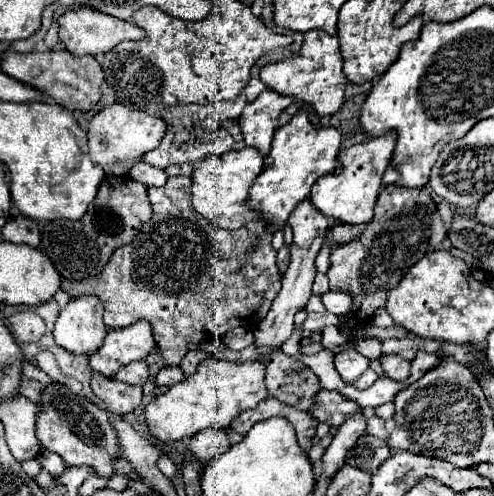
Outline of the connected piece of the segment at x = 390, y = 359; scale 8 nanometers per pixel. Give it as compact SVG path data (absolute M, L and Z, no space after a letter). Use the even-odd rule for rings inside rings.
M387 355L387 357L381 357L381 365L383 365L387 377L393 379L395 383L405 383L407 381L411 361L405 361L403 357L397 357L397 355Z

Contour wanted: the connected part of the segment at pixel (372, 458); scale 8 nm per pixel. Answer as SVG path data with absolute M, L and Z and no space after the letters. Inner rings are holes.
M363 433L359 441L353 445L353 449L347 453L347 465L373 473L389 455L391 451L387 443L383 443L377 437L371 437L369 433Z

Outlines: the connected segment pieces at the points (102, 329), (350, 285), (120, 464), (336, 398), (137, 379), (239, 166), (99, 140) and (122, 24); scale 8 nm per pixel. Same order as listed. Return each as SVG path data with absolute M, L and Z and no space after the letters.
M95 295L75 297L59 311L55 323L55 341L71 353L91 355L97 351L107 335L107 325L103 323L103 303Z
M385 185L375 205L375 217L365 225L361 235L345 245L331 249L331 267L327 271L331 291L349 291L355 295L351 317L343 317L347 325L371 319L377 307L385 307L387 291L391 291L403 275L413 267L429 249L431 217L437 203L431 193L423 189L407 189L401 185Z
M115 457L115 473L117 475L125 475L125 477L139 477L137 469L129 465L129 461L125 457Z
M321 389L321 393L317 393L315 397L315 407L311 409L311 415L321 421L327 423L331 429L337 429L339 425L343 425L343 421L347 421L349 415L357 413L359 405L345 399L343 395L335 393L335 391L325 391Z
M133 361L129 365L123 365L123 369L119 369L115 375L111 375L111 379L131 383L131 385L143 385L147 381L147 377L149 377L149 371L147 371L145 361Z
M245 147L241 151L227 151L219 157L207 157L199 163L195 163L193 169L193 185L191 185L191 193L193 193L193 207L197 213L201 213L203 217L207 217L213 225L221 227L221 229L239 229L241 225L245 225L251 219L261 219L261 213L253 211L247 205L247 197L249 197L249 189L253 185L253 181L257 179L257 175L263 169L263 155L257 153L257 149Z
M113 103L103 107L89 121L89 157L93 163L101 165L107 175L125 175L129 167L141 159L143 153L155 149L165 133L165 121L161 117L149 115L139 109L131 109L125 103Z
M79 7L73 11L67 11L63 17L59 17L59 39L65 43L65 47L73 55L99 55L111 51L117 43L129 39L129 41L139 41L143 39L145 33L141 27L137 27L131 21L121 21L117 17L99 13L89 7Z

